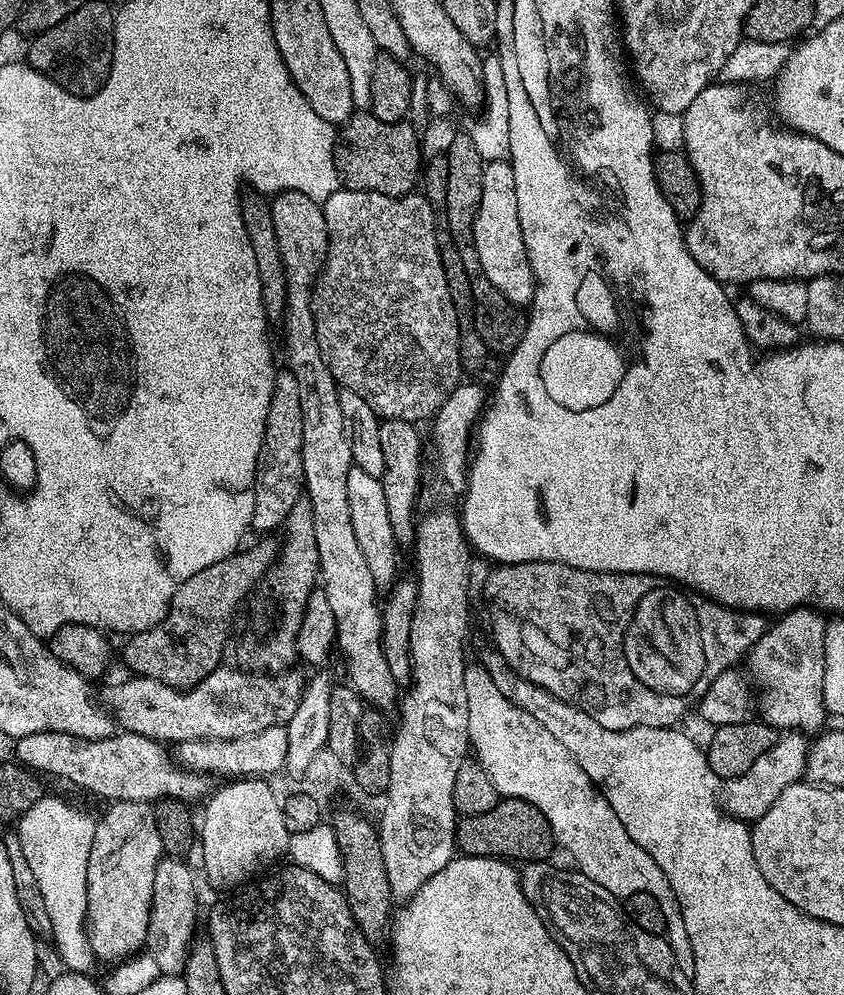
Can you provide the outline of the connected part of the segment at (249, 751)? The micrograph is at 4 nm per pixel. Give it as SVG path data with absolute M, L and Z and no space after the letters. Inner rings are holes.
M275 724L266 730L258 730L258 734L246 734L246 738L181 740L175 748L176 763L190 772L211 774L213 777L228 776L224 778L272 778L276 771L283 769L286 762L287 730Z

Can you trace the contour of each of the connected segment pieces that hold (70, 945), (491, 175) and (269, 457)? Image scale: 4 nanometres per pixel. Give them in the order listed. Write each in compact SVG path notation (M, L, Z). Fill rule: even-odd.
M60 800L56 808L37 806L26 810L24 817L18 821L18 835L21 840L22 851L30 867L34 870L35 881L42 890L43 901L46 902L46 913L50 914L50 923L53 927L51 943L56 943L56 952L60 955L63 967L70 972L91 973L92 964L97 963L97 958L88 945L88 883L86 882L86 866L90 862L90 850L94 842L96 820L88 817L80 808Z
M489 160L482 174L482 198L474 218L475 263L480 263L483 279L489 280L512 304L531 305L537 279L522 242L522 222L518 222L518 194L514 194L514 170L508 160Z
M287 370L277 371L274 382L274 394L270 398L270 410L266 414L266 430L262 434L262 450L256 463L256 485L254 486L254 514L252 528L260 534L272 534L272 531L283 529L290 510L294 510L294 502L305 495L304 471L302 470L302 402L298 398L298 378Z

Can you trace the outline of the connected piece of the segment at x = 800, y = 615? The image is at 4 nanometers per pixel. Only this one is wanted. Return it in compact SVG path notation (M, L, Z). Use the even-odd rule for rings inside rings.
M805 606L777 620L780 621L773 623L746 655L747 675L764 687L764 701L758 704L759 715L763 723L777 730L819 733L828 720L822 694L827 619L817 609Z

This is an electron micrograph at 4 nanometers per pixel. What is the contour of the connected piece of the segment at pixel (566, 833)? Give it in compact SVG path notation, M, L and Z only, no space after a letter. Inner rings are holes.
M479 662L464 669L466 702L468 703L468 743L474 759L482 766L499 795L509 800L525 800L546 818L552 839L572 855L575 867L586 878L598 882L602 890L610 890L618 898L645 892L662 906L666 929L679 933L684 927L680 907L670 890L670 882L662 874L658 862L626 834L626 826L618 822L618 814L606 802L592 779L578 762L526 710L514 706L494 686L494 678Z

